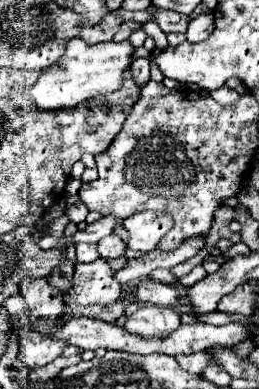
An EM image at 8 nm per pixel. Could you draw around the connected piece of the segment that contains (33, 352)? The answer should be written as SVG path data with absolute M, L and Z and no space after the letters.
M23 330L18 331L20 345L18 359L26 365L26 369L38 369L54 361L56 357L62 355L62 349L68 345L64 341L48 339L37 331Z

